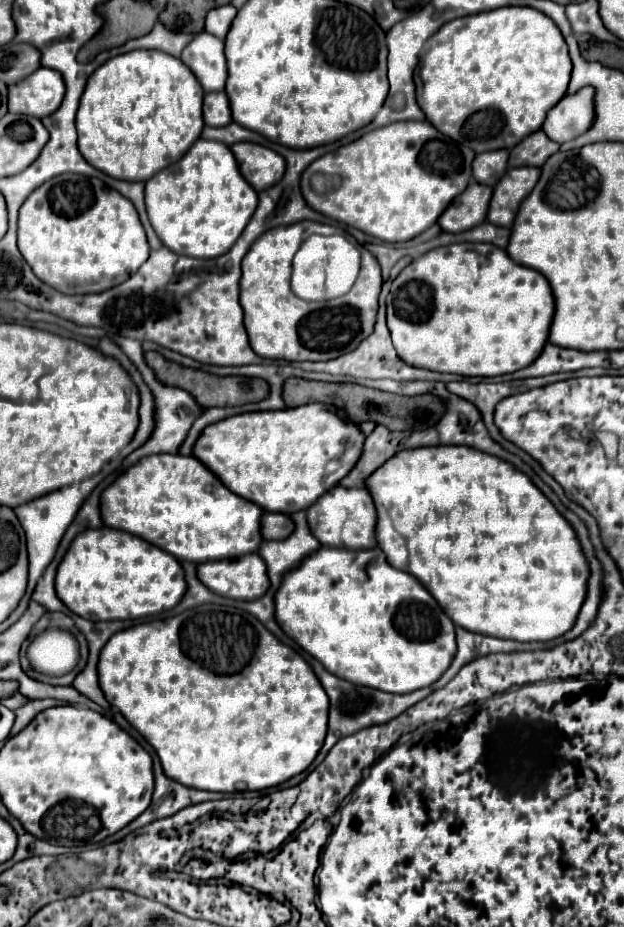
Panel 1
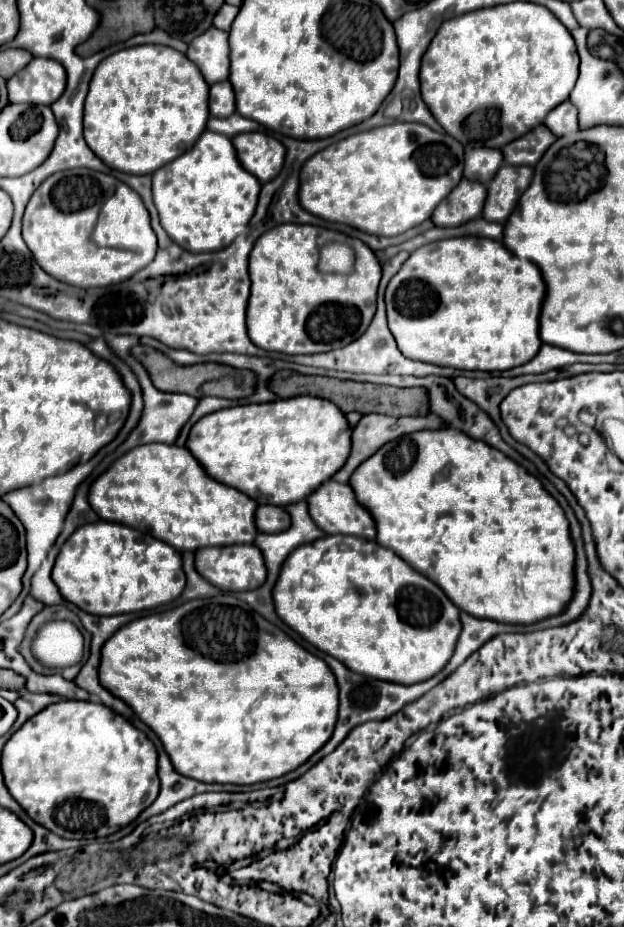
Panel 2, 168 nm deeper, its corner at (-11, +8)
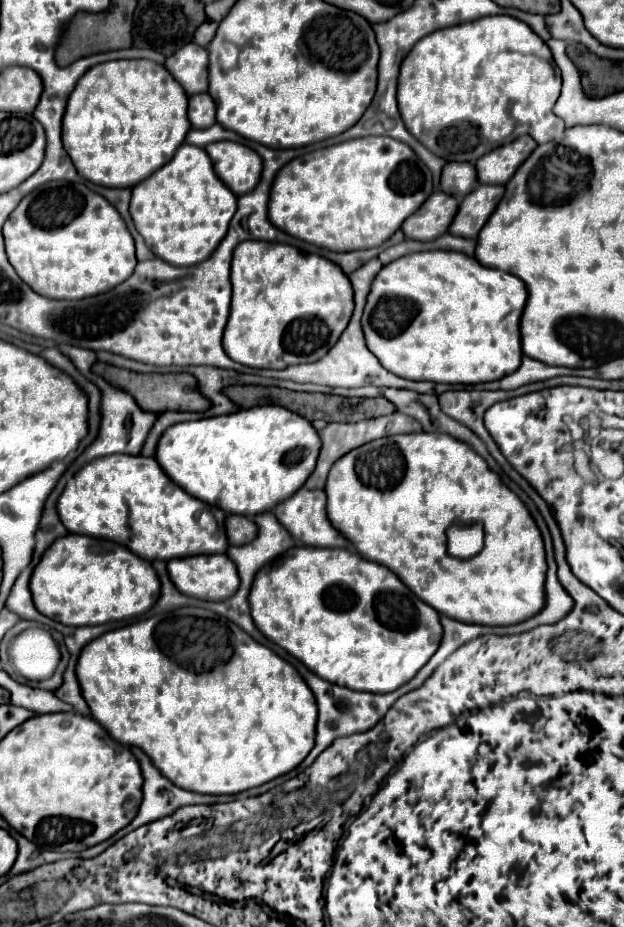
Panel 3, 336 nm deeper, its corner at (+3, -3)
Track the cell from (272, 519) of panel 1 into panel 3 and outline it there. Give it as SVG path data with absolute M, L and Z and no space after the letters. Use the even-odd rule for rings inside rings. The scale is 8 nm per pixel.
M226 516L224 528L230 544L248 544L256 536L254 522L246 516Z

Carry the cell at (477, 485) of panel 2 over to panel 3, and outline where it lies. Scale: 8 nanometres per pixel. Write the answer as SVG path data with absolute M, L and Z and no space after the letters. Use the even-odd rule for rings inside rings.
M396 434L362 444L334 462L324 490L328 520L350 540L354 550L362 558L390 568L420 600L440 614L466 620L466 624L502 626L518 624L544 608L546 554L536 522L524 502L488 468L486 460L450 434ZM454 522L484 524L484 550L474 560L454 560L446 554L446 528Z

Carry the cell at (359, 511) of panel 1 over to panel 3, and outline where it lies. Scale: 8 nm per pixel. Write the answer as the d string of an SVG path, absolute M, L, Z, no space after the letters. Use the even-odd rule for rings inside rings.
M300 488L298 492L294 492L294 496L284 500L276 508L272 508L272 514L290 532L290 536L304 546L318 546L318 548L346 548L348 546L346 538L330 524L326 516L326 496L322 490Z

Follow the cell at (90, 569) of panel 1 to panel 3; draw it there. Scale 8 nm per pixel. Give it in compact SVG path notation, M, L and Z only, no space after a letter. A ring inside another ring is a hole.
M66 534L52 542L52 546L42 554L40 562L32 570L30 592L38 612L44 616L66 626L96 626L112 620L140 616L150 610L154 600L158 600L158 576L154 576L154 568L150 568L148 560L142 560L120 544L80 534Z

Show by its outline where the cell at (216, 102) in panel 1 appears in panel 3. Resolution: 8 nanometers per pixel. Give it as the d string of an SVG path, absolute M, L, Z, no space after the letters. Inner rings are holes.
M194 94L190 96L188 104L188 120L192 128L210 128L216 124L216 104L210 98L210 94Z

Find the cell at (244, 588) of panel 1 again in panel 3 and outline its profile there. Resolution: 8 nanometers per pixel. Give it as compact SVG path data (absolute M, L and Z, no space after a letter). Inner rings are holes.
M226 554L186 556L168 562L168 574L174 586L194 598L226 600L238 590L238 572Z

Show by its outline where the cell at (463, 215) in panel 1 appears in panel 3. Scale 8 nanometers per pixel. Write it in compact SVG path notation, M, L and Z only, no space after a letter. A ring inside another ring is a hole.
M438 190L412 216L408 216L400 228L410 240L434 240L448 230L456 210L458 200Z

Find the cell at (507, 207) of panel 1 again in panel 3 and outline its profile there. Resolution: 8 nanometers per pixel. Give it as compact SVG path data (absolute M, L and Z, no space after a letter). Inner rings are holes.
M488 184L476 186L466 196L466 200L460 202L448 232L462 238L476 238L486 220L490 218L490 214L494 212L494 208L498 206L502 192L504 186L488 186Z

